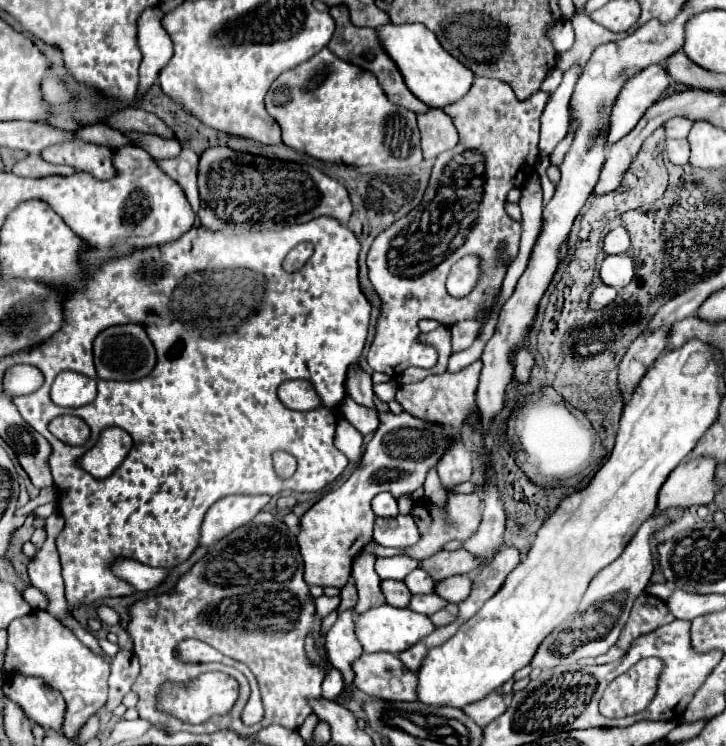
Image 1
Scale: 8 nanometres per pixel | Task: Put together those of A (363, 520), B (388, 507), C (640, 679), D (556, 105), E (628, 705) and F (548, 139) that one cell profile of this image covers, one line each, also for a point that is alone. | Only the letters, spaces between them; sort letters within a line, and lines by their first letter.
A
B
C E
D F

